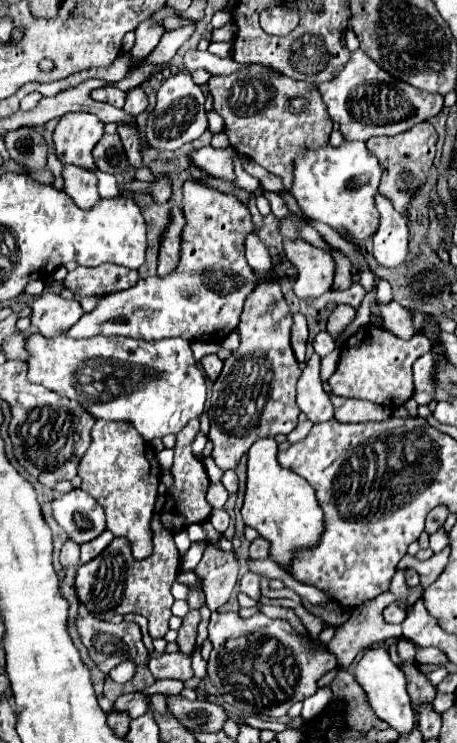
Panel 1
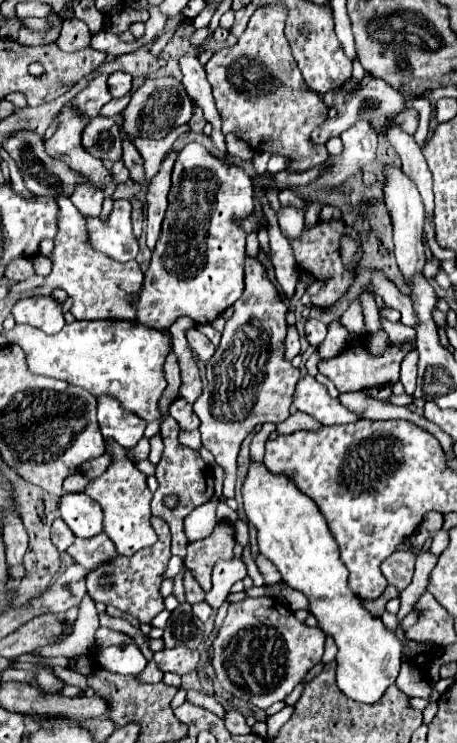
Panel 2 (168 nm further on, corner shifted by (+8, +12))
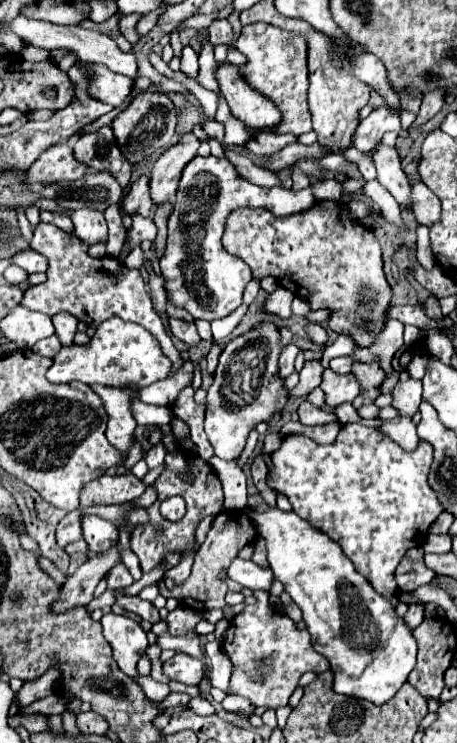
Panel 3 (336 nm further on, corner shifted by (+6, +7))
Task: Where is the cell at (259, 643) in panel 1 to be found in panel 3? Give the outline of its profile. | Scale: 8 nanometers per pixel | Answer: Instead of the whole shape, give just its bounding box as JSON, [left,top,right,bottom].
[224,593,330,709]

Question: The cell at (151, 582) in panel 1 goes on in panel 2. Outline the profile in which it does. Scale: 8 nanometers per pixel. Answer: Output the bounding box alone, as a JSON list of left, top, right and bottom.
[86,516,170,624]

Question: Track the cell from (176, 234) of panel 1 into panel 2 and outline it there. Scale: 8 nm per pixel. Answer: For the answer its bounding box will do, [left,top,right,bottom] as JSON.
[146,150,178,250]

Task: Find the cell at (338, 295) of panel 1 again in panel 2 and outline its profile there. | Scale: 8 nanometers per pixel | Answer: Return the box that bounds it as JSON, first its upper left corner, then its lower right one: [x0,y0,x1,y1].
[338,302,364,332]

